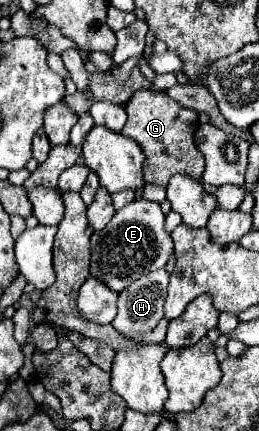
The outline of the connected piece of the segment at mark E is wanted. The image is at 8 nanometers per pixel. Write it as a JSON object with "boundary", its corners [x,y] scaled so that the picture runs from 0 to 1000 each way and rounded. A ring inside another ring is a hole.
{"boundary":[[[529,459],[483,483],[452,487],[429,515],[351,548],[351,640],[398,650],[398,659],[413,659],[413,668],[436,677],[467,677],[514,650],[629,622],[668,589],[668,561],[629,534],[629,520],[637,497],[622,492],[622,478],[552,459]]]}

